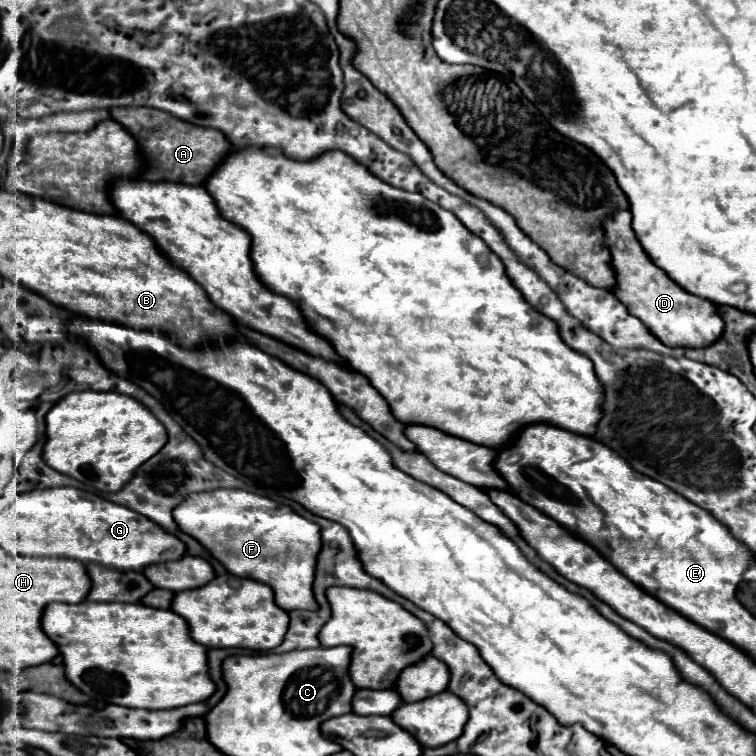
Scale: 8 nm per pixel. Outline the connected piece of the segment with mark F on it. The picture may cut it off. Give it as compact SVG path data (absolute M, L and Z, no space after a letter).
M210 490L190 494L174 510L182 532L196 538L230 574L272 586L276 604L284 610L316 610L312 594L316 556L322 548L320 526L286 504L246 490Z

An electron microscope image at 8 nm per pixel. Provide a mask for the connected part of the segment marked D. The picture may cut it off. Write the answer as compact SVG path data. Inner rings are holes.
M618 210L608 222L604 222L602 228L606 232L606 242L612 254L612 268L616 270L616 290L612 292L616 298L620 298L632 316L640 318L640 322L644 322L644 326L648 326L648 330L656 334L656 338L666 346L706 348L720 338L724 332L724 320L718 316L716 306L686 292L652 262L634 236L632 216L628 210Z

